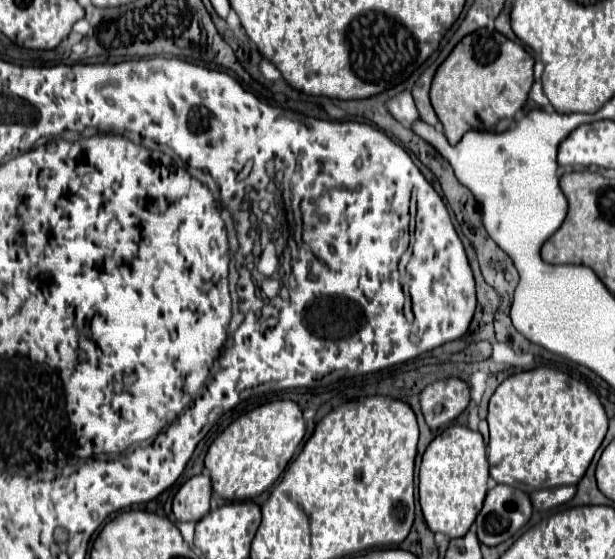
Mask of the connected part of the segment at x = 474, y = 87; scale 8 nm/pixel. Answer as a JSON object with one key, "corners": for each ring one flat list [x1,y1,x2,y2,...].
{"corners":[[478,28,476,32,464,36,448,54,448,58,438,66,430,86,430,102,438,120,444,126,444,134,448,142,456,144,468,130,504,132,512,124,514,114,524,106,528,98,530,86,534,82,532,68,534,68,534,58,522,46,508,40,504,34,496,30,490,32,488,28]]}

